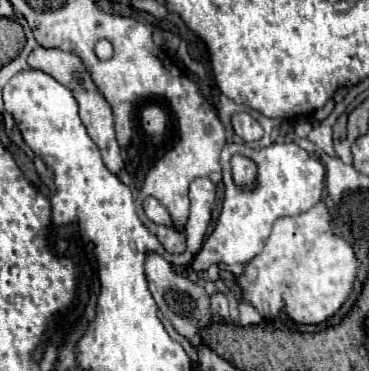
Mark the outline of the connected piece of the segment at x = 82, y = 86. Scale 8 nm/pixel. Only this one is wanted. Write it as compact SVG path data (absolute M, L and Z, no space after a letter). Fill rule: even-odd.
M36 47L30 55L28 55L28 65L32 69L38 69L38 71L44 71L48 75L52 75L58 83L70 87L70 91L74 91L74 97L80 105L80 119L84 121L86 129L88 129L88 135L94 139L94 143L100 147L100 153L102 153L102 159L106 163L106 167L112 171L112 173L120 173L120 169L124 167L122 159L120 159L120 147L118 147L118 141L114 137L114 119L112 119L112 109L108 105L108 101L104 99L104 95L96 89L84 61L74 55L74 53L68 53L68 51L62 51L62 49L46 49L46 47Z

